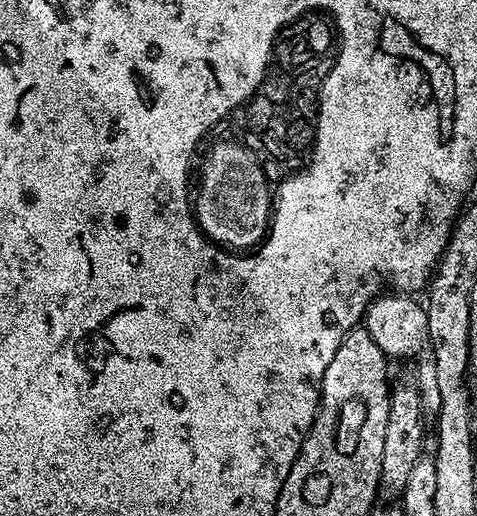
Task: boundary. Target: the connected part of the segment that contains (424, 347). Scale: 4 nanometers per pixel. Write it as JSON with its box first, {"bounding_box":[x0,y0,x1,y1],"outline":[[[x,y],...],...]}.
{"bounding_box":[362,292,440,416],"outline":[[[381,292],[373,298],[370,305],[364,309],[362,319],[363,329],[370,332],[374,344],[382,348],[389,359],[417,358],[420,367],[414,370],[416,381],[420,383],[420,395],[424,405],[424,413],[434,416],[440,408],[438,396],[438,375],[434,372],[434,356],[432,345],[428,339],[428,311],[423,305],[415,302],[415,297],[404,292]]]}

